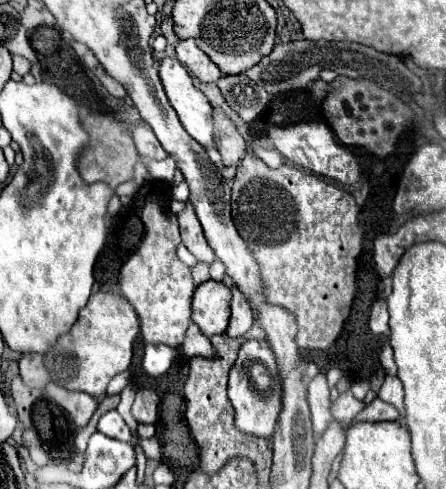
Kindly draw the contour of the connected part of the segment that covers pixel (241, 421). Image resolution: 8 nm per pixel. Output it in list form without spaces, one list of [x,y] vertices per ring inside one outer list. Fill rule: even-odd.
[[[244,342],[238,352],[238,358],[230,370],[228,380],[228,398],[234,408],[234,426],[244,434],[258,438],[272,438],[274,426],[282,410],[282,376],[276,364],[274,352],[264,342]]]

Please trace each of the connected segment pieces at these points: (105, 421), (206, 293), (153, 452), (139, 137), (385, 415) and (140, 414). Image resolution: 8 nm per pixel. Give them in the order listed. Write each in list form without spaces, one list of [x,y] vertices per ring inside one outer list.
[[[112,410],[112,412],[106,412],[100,422],[98,422],[98,432],[102,432],[104,436],[108,438],[114,438],[114,440],[122,440],[122,442],[128,442],[134,446],[134,434],[132,430],[126,426],[126,422],[122,420],[122,416]]]
[[[208,280],[194,290],[192,320],[204,336],[224,334],[230,322],[230,292],[222,282]]]
[[[152,438],[152,440],[140,440],[140,446],[142,446],[142,450],[144,450],[144,454],[148,458],[160,460],[160,444],[158,444],[156,438]]]
[[[140,124],[134,128],[134,142],[136,148],[140,152],[140,156],[144,160],[164,160],[168,154],[164,152],[164,148],[160,146],[160,142],[156,140],[152,128],[148,128],[148,124]]]
[[[374,398],[374,400],[354,418],[354,422],[358,422],[358,420],[368,420],[368,422],[393,422],[400,421],[400,414],[398,414],[398,410],[396,410],[392,404],[386,404],[384,400]]]
[[[139,390],[132,406],[132,416],[138,424],[154,424],[159,417],[160,399],[156,393],[142,393]]]

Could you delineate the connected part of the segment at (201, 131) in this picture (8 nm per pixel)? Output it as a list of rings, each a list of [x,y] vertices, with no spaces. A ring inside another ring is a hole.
[[[162,58],[160,78],[184,130],[204,148],[214,148],[212,106],[208,98],[194,86],[188,70],[174,58]]]

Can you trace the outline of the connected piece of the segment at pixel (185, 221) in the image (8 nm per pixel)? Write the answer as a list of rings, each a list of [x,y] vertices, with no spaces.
[[[186,204],[186,210],[178,216],[180,222],[180,234],[182,234],[182,242],[186,244],[186,248],[194,254],[194,258],[198,262],[206,262],[212,264],[216,260],[214,250],[208,246],[208,240],[204,236],[204,230],[200,226],[200,220],[192,208],[192,204]]]

